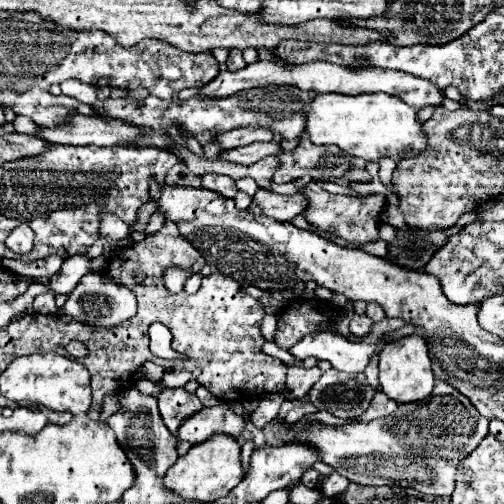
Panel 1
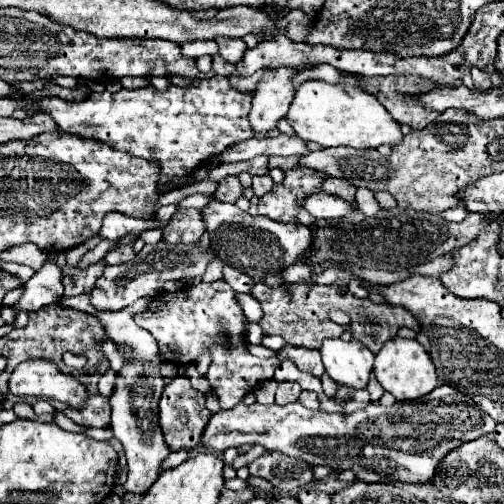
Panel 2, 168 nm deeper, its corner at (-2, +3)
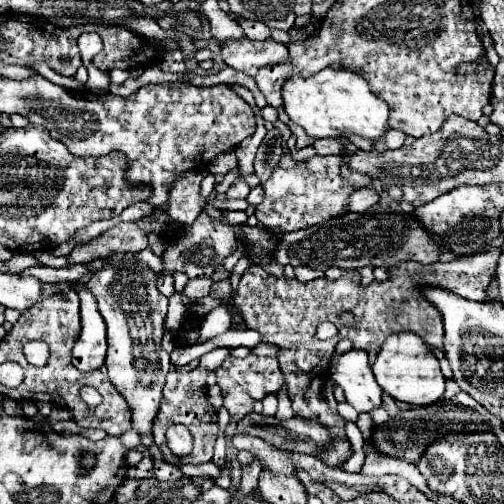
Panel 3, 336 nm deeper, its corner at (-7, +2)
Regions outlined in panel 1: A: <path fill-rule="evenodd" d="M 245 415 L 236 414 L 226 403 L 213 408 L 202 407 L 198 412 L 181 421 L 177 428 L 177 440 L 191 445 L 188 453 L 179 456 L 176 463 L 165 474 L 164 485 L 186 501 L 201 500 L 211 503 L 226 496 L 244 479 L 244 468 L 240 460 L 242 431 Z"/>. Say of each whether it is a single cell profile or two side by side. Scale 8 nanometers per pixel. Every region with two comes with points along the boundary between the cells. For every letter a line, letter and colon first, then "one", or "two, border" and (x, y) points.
A: two, border (239, 439), (234, 438), (229, 433), (217, 432), (207, 439), (191, 445)

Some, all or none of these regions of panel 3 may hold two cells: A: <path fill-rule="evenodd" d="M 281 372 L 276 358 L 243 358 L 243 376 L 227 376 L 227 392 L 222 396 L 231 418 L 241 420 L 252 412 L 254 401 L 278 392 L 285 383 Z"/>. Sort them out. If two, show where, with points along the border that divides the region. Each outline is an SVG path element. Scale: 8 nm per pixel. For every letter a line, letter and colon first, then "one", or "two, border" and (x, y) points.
A: one

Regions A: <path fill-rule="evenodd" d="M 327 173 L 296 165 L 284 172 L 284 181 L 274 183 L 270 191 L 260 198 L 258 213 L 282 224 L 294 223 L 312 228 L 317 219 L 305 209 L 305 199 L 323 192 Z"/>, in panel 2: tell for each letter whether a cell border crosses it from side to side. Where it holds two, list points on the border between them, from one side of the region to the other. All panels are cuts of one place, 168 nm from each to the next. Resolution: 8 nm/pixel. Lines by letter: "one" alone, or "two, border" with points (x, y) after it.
A: one

